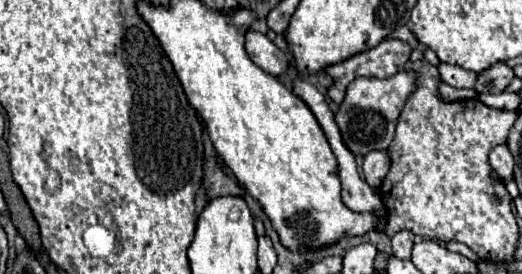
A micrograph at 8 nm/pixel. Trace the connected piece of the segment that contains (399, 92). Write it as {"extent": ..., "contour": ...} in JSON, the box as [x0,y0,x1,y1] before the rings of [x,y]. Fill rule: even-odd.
{"extent":[336,71,416,155],"contour":[[[400,71],[388,79],[358,77],[348,85],[346,97],[336,113],[336,123],[342,131],[342,139],[352,153],[366,155],[374,149],[386,149],[392,143],[396,121],[404,109],[404,101],[416,89],[416,73]]]}

